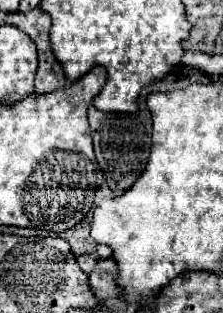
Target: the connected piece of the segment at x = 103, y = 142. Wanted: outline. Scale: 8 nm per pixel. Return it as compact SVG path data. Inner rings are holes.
M94 106L88 108L90 120L90 134L94 140L96 160L104 172L106 184L114 194L126 192L136 178L144 172L148 154L150 154L150 134L152 134L152 120L142 118L142 110L136 114L116 114L116 112L100 112Z

